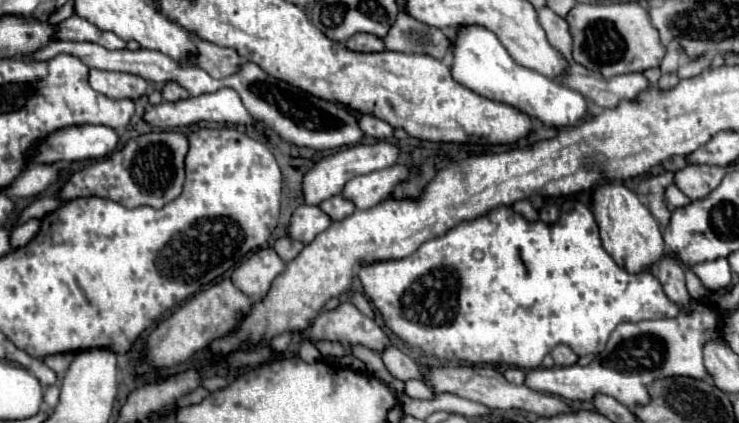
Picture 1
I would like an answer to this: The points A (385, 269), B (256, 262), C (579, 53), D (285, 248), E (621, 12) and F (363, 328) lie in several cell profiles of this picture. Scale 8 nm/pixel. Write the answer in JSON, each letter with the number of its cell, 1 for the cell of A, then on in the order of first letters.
{"A":1,"B":2,"C":3,"D":4,"E":3,"F":5}

